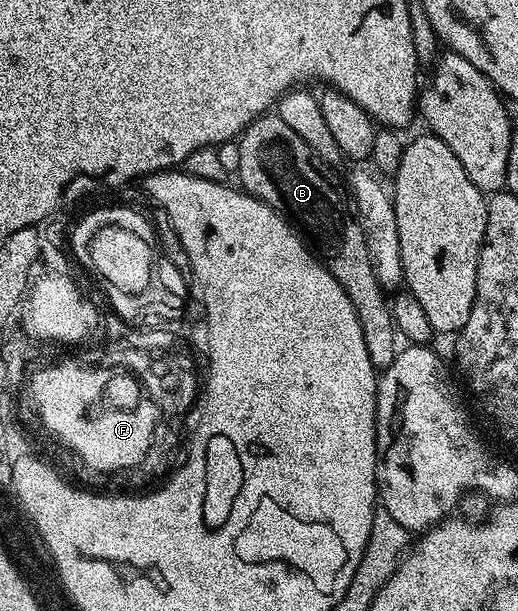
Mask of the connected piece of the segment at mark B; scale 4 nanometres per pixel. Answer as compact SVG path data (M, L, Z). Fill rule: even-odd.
M275 114L259 116L249 128L245 128L238 137L239 163L235 175L240 178L239 187L258 198L266 206L270 206L277 214L283 216L295 228L298 235L303 238L304 245L312 251L313 256L324 265L334 278L346 290L354 310L358 314L358 322L362 322L362 334L366 338L366 352L370 354L370 362L377 370L383 370L394 362L398 351L398 331L395 318L392 316L392 305L383 286L374 274L371 265L370 251L366 248L366 238L357 220L353 201L350 199L349 189L345 181L335 176L333 169L282 118Z

